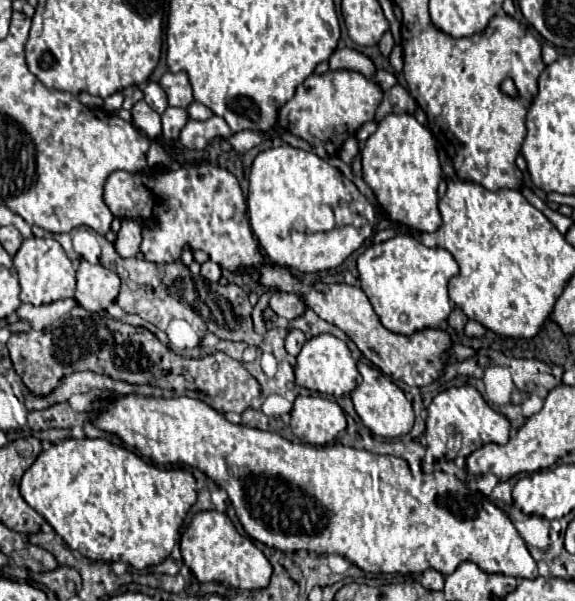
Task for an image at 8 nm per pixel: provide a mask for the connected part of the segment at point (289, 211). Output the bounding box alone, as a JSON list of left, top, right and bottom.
[248,145,376,273]

